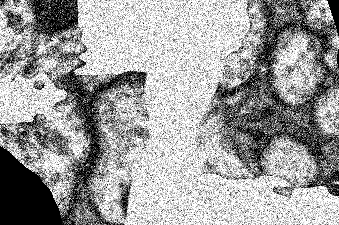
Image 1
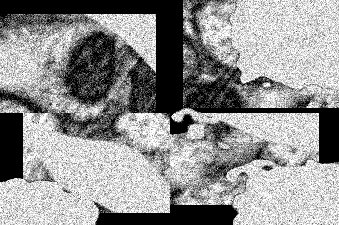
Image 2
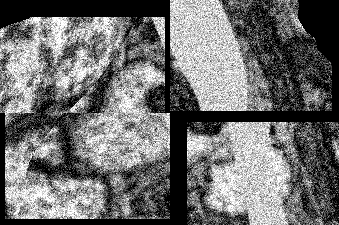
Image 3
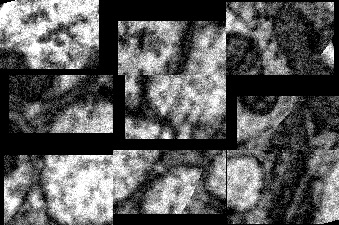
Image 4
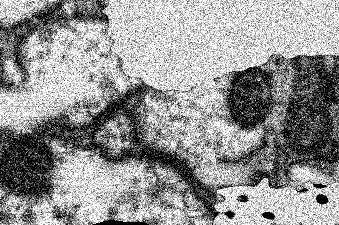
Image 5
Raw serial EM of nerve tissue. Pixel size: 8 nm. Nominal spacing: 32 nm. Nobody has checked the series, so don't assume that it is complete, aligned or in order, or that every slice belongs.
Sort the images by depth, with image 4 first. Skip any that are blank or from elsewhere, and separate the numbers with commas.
4, 1, 2, 3, 5

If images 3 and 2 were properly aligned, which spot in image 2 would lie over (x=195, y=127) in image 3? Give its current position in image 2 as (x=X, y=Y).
(x=76, y=54)

